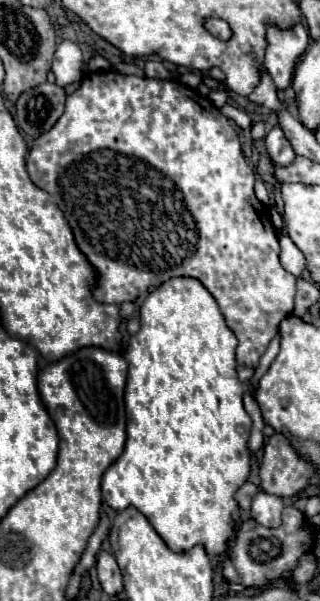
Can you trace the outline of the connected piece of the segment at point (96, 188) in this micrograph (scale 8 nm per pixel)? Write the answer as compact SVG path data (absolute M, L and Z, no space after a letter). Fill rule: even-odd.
M92 70L82 78L80 88L68 96L66 112L62 114L62 118L52 126L52 130L48 130L44 136L34 140L26 166L28 166L28 174L30 174L32 182L38 188L46 190L54 198L58 208L64 212L66 220L72 226L78 248L86 254L90 264L96 268L98 286L94 290L94 298L98 302L122 304L126 300L138 300L140 296L144 296L148 292L150 284L152 284L152 288L156 288L156 286L168 282L170 278L178 278L178 276L196 278L214 296L214 300L218 302L220 312L226 320L226 326L234 332L234 336L238 340L238 348L236 348L238 364L256 368L256 364L258 364L260 356L264 354L264 350L268 348L270 340L278 334L280 320L284 316L292 314L298 278L292 276L290 272L286 272L282 268L282 264L278 262L278 250L280 250L278 236L274 232L274 226L270 222L266 206L262 202L258 202L254 196L254 172L246 164L236 130L230 126L228 118L222 116L214 104L212 106L210 104L212 102L208 98L202 98L200 94L196 96L196 92L192 88L188 88L176 80L152 80L152 78L142 78L142 76L126 76L116 70Z

